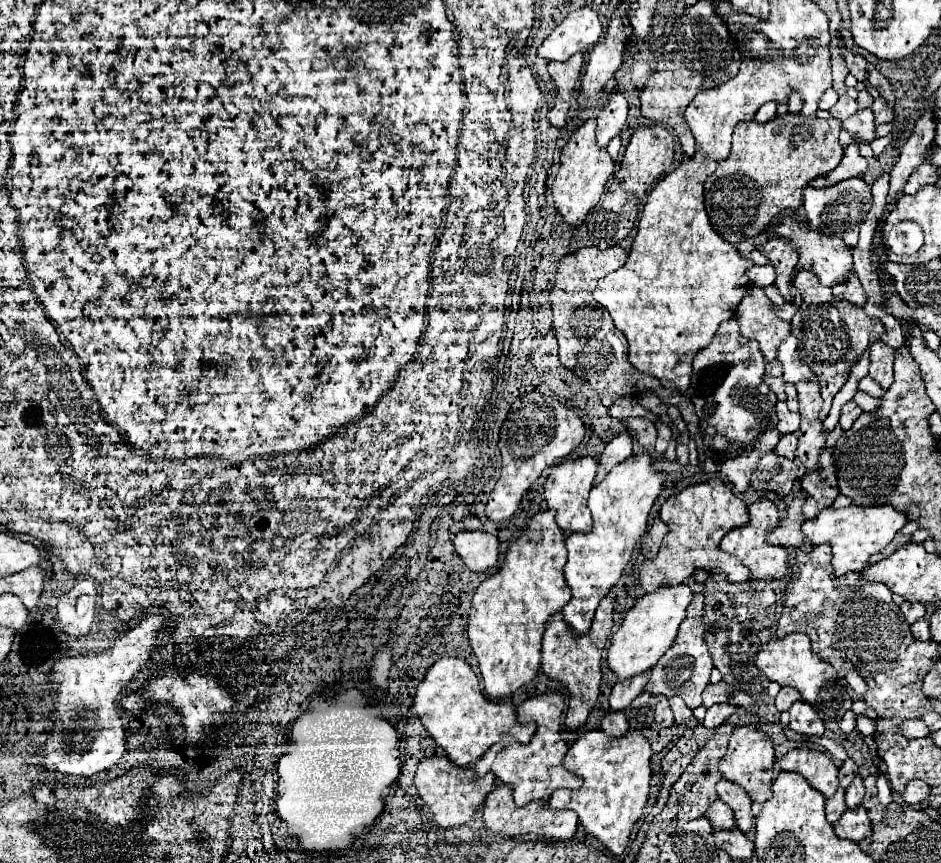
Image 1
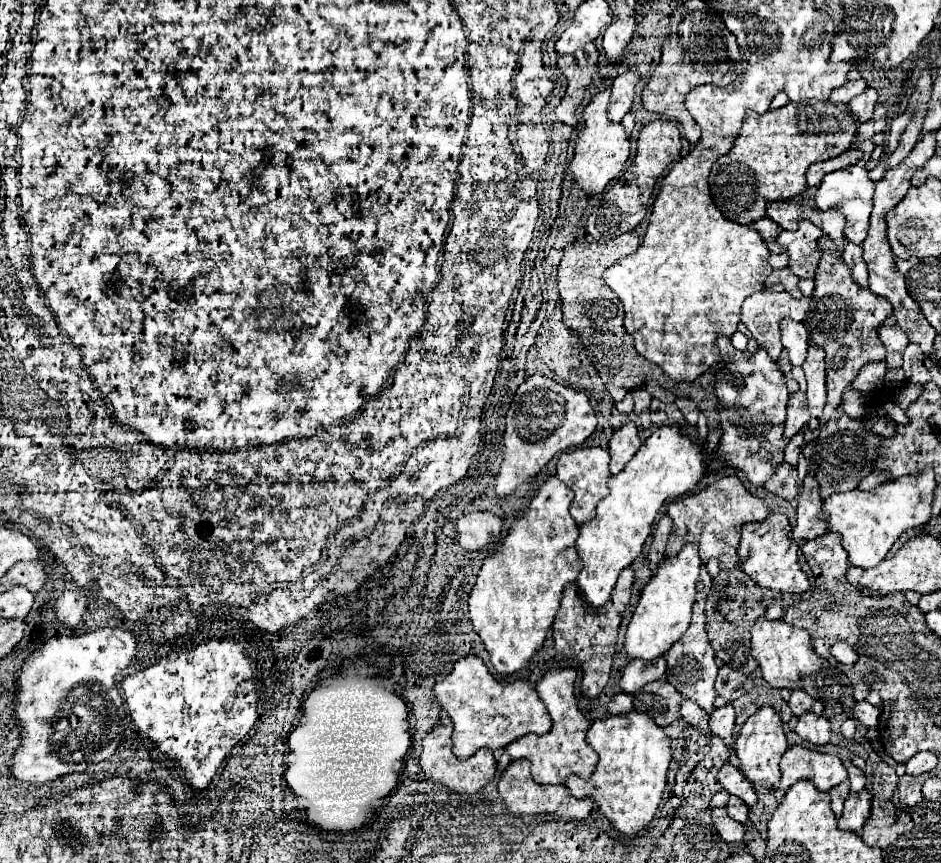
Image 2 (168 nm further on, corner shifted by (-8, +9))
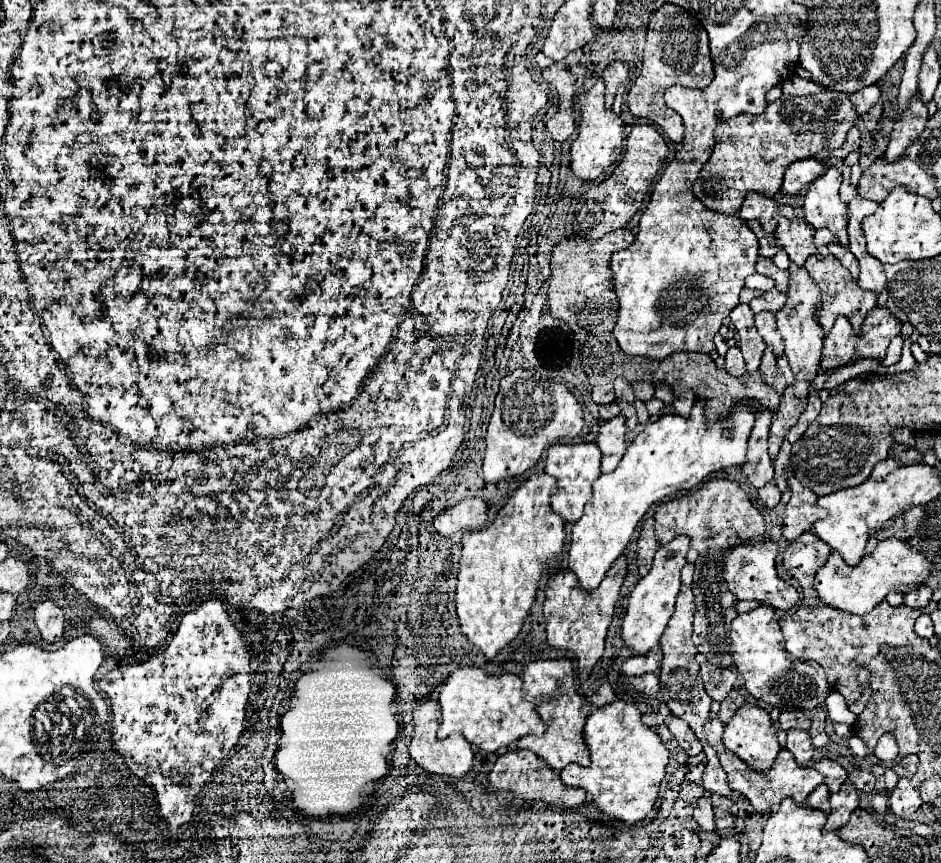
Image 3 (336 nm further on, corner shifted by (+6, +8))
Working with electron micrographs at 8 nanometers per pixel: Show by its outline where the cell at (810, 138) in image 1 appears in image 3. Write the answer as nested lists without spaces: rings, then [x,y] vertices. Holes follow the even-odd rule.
[[[816,92],[806,96],[782,94],[760,116],[738,114],[714,130],[716,148],[694,182],[694,196],[710,210],[738,214],[746,192],[756,190],[766,198],[780,192],[784,170],[804,158],[822,156],[846,142],[848,130],[858,120],[854,104],[844,92]]]

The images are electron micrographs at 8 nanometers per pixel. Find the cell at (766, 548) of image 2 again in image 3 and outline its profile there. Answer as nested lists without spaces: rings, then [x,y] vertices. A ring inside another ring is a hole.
[[[770,540],[762,544],[742,544],[738,548],[732,548],[724,556],[724,578],[728,582],[728,590],[738,600],[758,600],[760,604],[766,604],[778,610],[794,608],[798,604],[798,592],[792,584],[776,576],[776,568],[774,568],[776,552],[778,552],[778,544]]]

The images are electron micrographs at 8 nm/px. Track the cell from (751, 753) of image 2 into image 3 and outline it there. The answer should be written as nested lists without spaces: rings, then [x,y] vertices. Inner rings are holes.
[[[742,704],[724,726],[724,746],[754,770],[768,770],[780,752],[780,744],[766,710]]]

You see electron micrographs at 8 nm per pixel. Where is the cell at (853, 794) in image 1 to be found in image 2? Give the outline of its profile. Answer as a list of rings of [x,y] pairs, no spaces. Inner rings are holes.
[[[844,761],[844,767],[848,769],[848,781],[850,781],[850,789],[852,793],[858,793],[866,787],[866,777],[864,777],[864,771],[854,767],[850,761]]]

